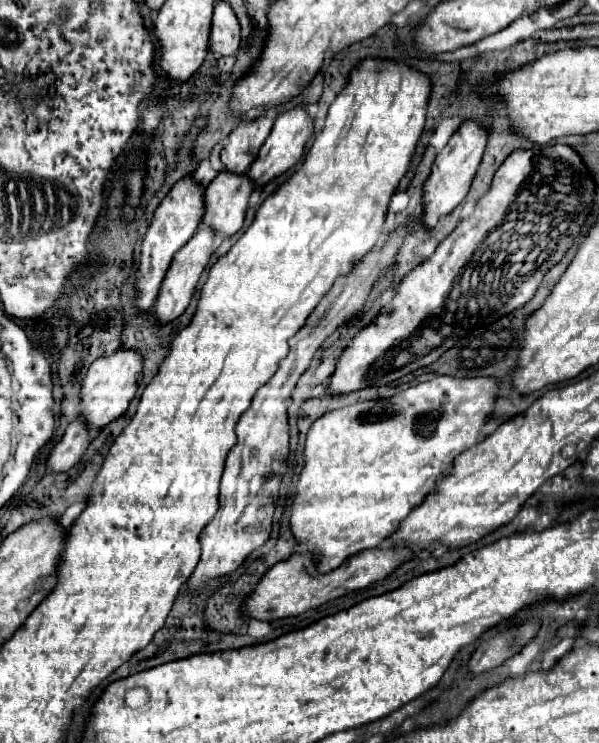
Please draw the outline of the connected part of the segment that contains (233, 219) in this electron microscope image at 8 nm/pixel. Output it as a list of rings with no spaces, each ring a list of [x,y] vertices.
[[[220,172],[212,184],[204,190],[204,216],[202,216],[202,224],[210,226],[218,236],[222,238],[232,238],[244,224],[244,216],[246,216],[246,204],[248,198],[254,190],[254,184],[242,174],[242,176],[234,176],[232,172]]]

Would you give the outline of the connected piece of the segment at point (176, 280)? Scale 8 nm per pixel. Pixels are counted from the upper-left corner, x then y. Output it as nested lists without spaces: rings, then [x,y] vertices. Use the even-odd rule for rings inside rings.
[[[198,228],[196,230],[196,234],[188,240],[188,244],[186,246],[182,246],[178,252],[176,252],[176,256],[174,256],[174,260],[172,260],[172,264],[170,264],[170,268],[168,268],[168,272],[166,272],[166,276],[164,276],[164,280],[162,280],[162,288],[160,288],[160,294],[158,294],[158,298],[156,298],[156,304],[154,304],[154,308],[152,308],[152,316],[154,316],[154,320],[158,322],[158,324],[168,324],[168,322],[174,322],[176,318],[180,318],[182,314],[184,314],[184,310],[188,308],[188,304],[190,304],[190,298],[192,298],[192,292],[194,292],[194,288],[196,288],[196,284],[198,284],[198,278],[200,278],[200,274],[202,274],[202,270],[206,268],[206,264],[208,264],[208,260],[210,260],[210,254],[212,254],[212,244],[214,244],[214,232],[206,232],[206,228]]]

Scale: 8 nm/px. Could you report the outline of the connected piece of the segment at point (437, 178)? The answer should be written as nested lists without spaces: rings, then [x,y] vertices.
[[[468,120],[452,134],[448,144],[440,150],[440,154],[434,160],[430,176],[422,186],[422,206],[424,206],[422,224],[426,230],[432,230],[442,216],[450,214],[466,198],[470,190],[470,182],[482,160],[484,148],[486,148],[486,130],[482,130],[478,122]]]

